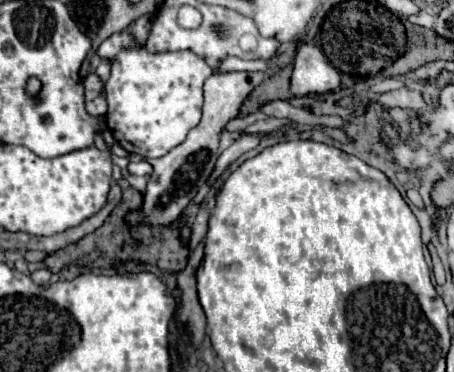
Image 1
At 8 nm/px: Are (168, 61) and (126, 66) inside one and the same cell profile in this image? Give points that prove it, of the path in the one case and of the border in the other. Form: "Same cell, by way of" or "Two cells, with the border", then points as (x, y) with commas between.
Same cell, by way of (156, 75)

